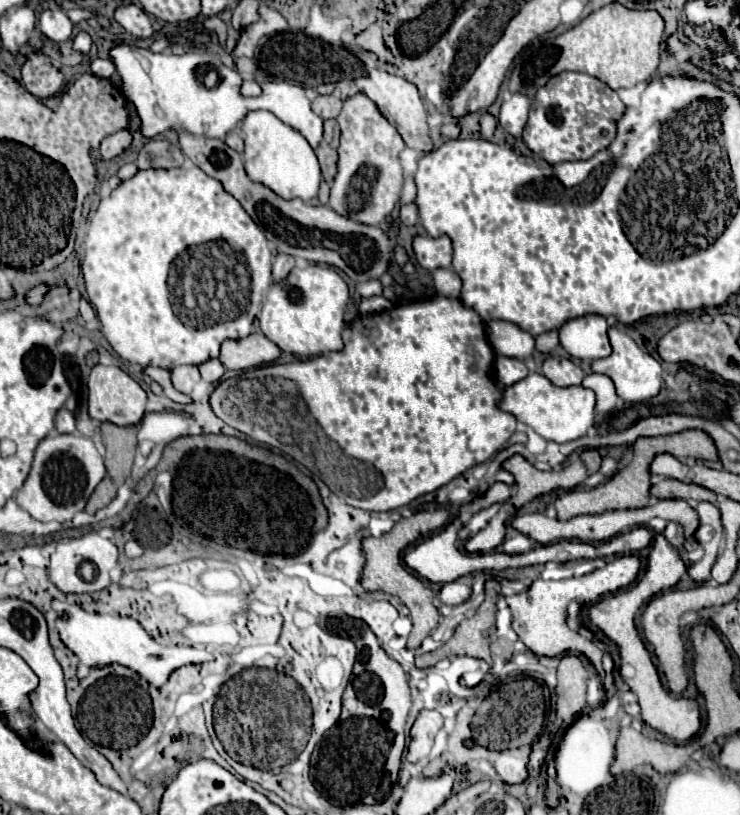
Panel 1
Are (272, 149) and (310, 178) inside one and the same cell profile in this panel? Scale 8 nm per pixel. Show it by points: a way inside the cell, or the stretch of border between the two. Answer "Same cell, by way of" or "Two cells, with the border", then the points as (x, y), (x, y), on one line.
Same cell, by way of (287, 164)

